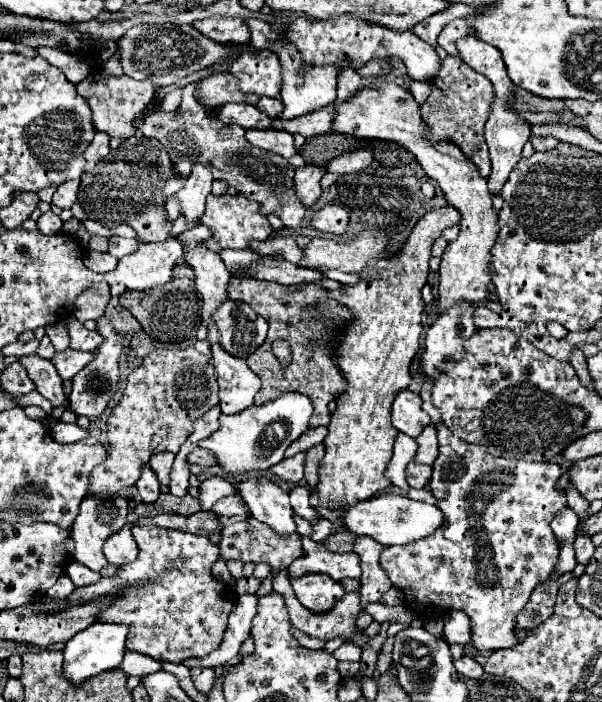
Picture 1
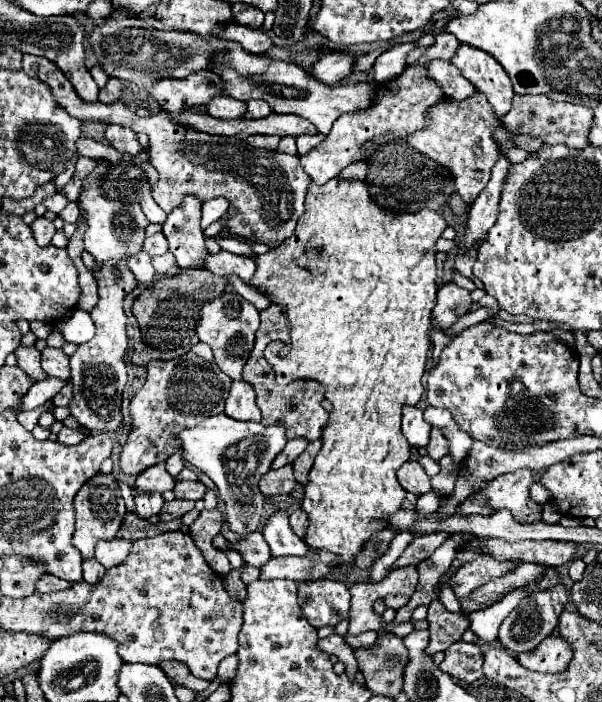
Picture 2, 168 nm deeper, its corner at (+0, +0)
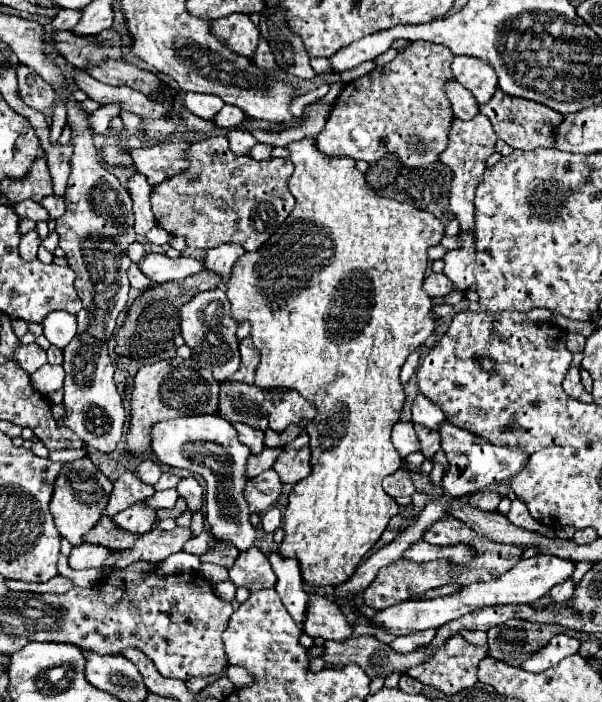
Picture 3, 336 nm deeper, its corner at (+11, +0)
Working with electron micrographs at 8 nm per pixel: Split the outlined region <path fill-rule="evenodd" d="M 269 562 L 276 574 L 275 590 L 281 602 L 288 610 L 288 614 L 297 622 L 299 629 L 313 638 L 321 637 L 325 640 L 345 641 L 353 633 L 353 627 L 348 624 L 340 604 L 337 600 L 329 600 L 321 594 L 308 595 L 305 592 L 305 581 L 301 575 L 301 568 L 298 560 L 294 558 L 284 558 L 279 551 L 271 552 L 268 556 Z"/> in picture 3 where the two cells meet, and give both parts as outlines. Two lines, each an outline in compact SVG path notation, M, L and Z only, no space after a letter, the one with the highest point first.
M279 551L271 552L269 562L276 574L275 590L281 602L288 610L288 614L297 622L299 629L303 629L305 611L308 606L308 594L305 592L305 581L301 575L298 560L284 558Z
M321 594L308 595L302 632L313 638L345 641L353 633L353 627L343 616L337 600L329 600Z

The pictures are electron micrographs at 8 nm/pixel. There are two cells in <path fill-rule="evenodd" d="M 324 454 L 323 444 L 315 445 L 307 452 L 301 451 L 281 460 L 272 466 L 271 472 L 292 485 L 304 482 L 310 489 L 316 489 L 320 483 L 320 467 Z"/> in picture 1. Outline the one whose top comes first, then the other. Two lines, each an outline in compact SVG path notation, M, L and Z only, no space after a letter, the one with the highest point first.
M323 444L315 445L307 451L306 463L304 464L304 483L310 489L316 489L320 483L320 467L324 454Z
M301 451L295 456L285 458L272 466L271 472L287 483L295 485L304 482L304 464L307 452Z

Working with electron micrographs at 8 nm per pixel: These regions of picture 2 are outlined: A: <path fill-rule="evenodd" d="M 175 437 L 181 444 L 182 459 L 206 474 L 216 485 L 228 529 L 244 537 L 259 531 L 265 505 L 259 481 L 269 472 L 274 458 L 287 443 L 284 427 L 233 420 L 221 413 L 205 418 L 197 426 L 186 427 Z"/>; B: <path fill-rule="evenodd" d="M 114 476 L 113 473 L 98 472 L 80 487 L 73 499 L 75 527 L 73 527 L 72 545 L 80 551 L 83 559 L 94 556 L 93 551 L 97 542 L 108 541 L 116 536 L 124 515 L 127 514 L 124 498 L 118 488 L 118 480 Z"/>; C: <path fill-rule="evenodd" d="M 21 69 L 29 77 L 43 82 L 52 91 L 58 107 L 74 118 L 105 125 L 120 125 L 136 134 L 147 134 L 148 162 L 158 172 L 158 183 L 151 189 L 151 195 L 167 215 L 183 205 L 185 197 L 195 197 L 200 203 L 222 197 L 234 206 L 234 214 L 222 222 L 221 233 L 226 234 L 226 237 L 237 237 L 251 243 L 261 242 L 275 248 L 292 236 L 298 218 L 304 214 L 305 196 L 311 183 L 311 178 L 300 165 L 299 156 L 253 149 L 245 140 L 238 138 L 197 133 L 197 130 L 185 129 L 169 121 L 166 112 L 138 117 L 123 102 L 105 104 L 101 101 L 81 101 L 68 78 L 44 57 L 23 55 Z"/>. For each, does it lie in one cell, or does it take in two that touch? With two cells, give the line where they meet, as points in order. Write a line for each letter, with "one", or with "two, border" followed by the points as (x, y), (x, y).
A: one
B: one
C: one

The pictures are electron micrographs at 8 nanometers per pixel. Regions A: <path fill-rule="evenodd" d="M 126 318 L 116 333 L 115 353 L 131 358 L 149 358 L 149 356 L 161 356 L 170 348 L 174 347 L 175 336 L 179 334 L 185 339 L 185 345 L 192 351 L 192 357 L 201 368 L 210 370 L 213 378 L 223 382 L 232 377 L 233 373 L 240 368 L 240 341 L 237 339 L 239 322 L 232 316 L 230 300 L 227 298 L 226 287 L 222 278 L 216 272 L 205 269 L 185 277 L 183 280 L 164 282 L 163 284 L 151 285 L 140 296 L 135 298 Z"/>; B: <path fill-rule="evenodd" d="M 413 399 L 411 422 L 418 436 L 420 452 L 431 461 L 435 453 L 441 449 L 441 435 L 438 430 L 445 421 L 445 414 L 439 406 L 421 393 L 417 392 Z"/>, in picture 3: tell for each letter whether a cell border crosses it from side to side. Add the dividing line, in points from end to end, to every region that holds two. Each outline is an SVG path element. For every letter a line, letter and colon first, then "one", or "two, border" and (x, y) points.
A: two, border (221, 283), (212, 289), (199, 291), (179, 310), (180, 333)
B: two, border (413, 424), (419, 423), (437, 431)

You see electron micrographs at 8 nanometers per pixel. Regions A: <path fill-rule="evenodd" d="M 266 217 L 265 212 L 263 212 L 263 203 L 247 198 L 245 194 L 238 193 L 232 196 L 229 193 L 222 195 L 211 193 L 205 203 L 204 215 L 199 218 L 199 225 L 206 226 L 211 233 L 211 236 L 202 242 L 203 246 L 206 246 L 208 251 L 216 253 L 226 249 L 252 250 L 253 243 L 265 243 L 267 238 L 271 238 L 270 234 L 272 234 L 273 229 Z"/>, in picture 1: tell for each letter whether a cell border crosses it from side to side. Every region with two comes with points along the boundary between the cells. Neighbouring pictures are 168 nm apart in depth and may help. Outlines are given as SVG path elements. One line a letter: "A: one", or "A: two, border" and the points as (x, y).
A: one

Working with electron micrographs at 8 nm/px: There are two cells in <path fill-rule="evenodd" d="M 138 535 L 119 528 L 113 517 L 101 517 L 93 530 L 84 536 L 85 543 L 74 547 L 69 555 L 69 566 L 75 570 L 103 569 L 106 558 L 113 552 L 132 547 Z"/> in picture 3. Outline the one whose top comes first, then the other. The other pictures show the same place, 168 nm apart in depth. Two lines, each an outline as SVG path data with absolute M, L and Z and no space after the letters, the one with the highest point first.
M101 517L93 530L90 530L84 536L85 542L93 545L103 545L106 549L111 549L112 552L123 551L132 547L137 541L138 535L126 533L119 528L113 517Z
M85 542L74 547L69 555L69 566L75 570L85 570L90 568L103 569L106 558L113 552L103 545L93 545Z

